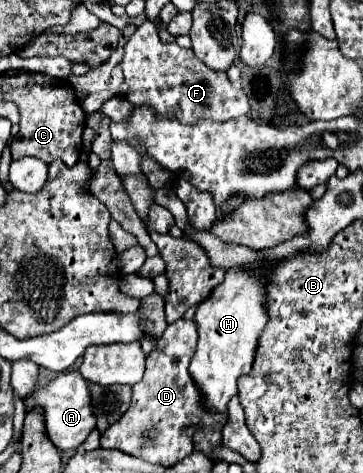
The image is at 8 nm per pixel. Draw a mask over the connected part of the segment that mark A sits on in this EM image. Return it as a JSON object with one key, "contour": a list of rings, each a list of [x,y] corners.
{"contour":[[[64,371],[56,379],[52,379],[48,385],[38,387],[24,399],[26,411],[32,411],[36,407],[44,409],[44,421],[46,421],[46,435],[48,439],[60,449],[60,451],[70,451],[78,449],[88,433],[96,427],[96,417],[92,413],[90,405],[90,393],[88,393],[88,383],[78,371]]]}

